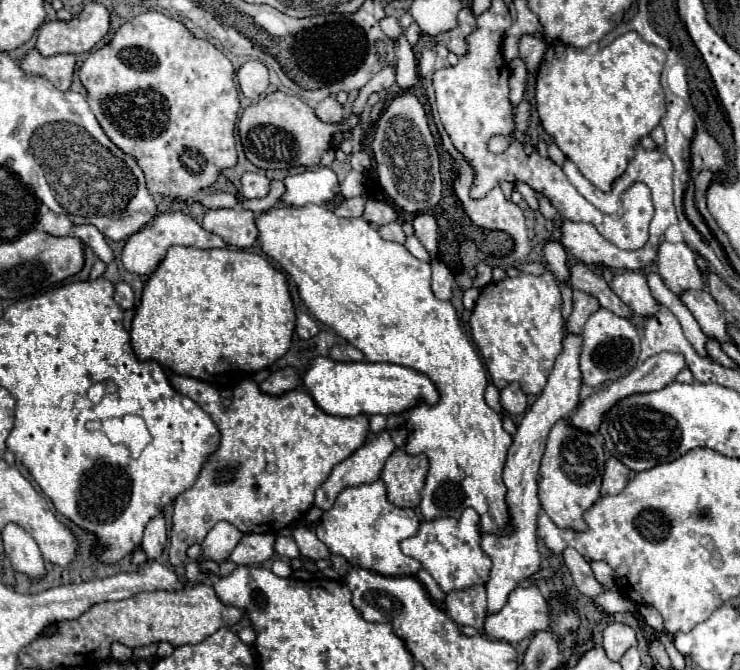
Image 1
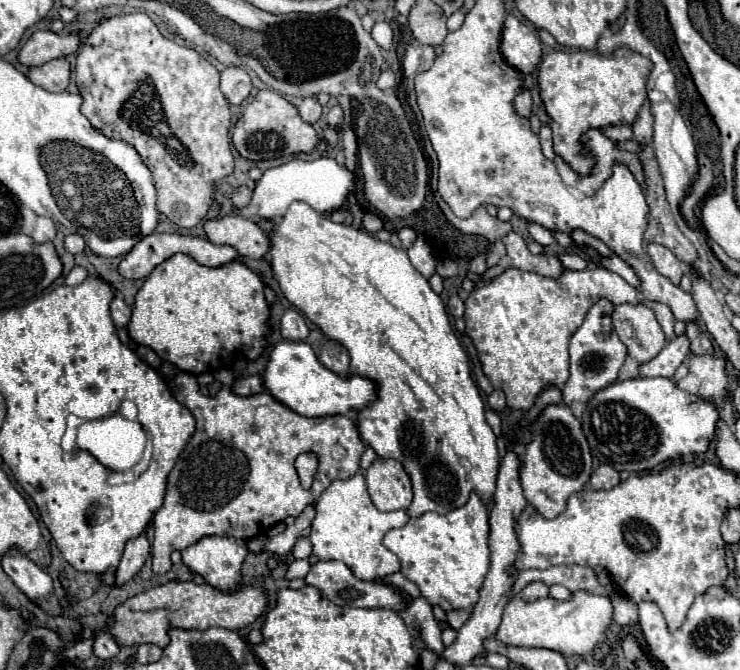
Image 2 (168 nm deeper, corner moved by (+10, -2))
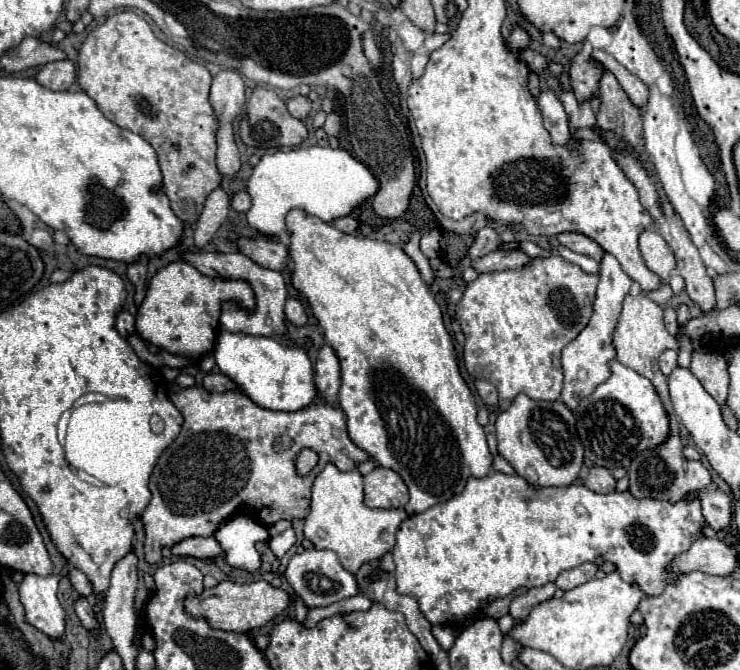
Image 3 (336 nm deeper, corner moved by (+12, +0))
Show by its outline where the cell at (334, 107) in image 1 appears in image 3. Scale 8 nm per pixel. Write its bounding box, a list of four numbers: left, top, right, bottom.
[286,96,312,120]

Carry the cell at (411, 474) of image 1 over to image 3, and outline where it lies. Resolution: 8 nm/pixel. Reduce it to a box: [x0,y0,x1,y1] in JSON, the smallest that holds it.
[364,466,408,508]

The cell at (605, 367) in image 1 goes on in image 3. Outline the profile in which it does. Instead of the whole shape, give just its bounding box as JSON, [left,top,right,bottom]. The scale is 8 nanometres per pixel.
[562,254,630,410]

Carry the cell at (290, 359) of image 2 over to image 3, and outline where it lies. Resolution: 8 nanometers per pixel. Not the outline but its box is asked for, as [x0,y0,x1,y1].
[214,332,320,412]

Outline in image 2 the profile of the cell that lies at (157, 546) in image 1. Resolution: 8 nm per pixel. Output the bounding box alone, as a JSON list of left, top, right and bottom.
[116,534,150,588]

